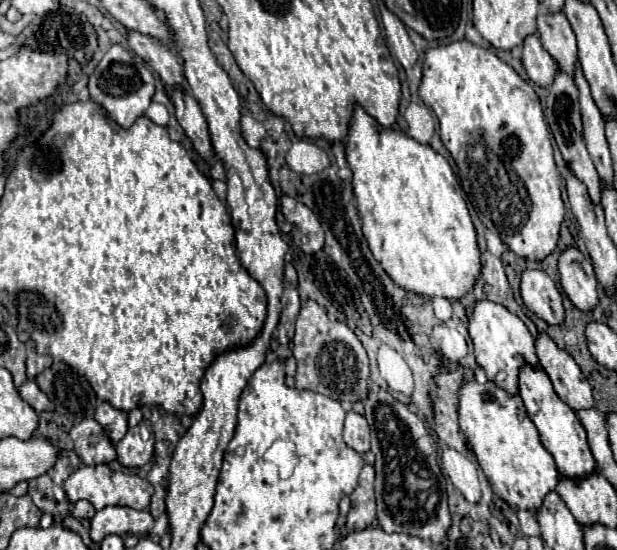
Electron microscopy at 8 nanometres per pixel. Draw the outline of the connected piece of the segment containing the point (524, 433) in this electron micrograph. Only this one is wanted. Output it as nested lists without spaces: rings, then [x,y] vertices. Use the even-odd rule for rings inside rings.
[[[470,377],[458,387],[458,421],[494,493],[512,509],[536,513],[544,495],[554,491],[558,469],[540,443],[538,429],[528,419],[520,395],[508,395],[494,381],[480,383],[476,377]]]

